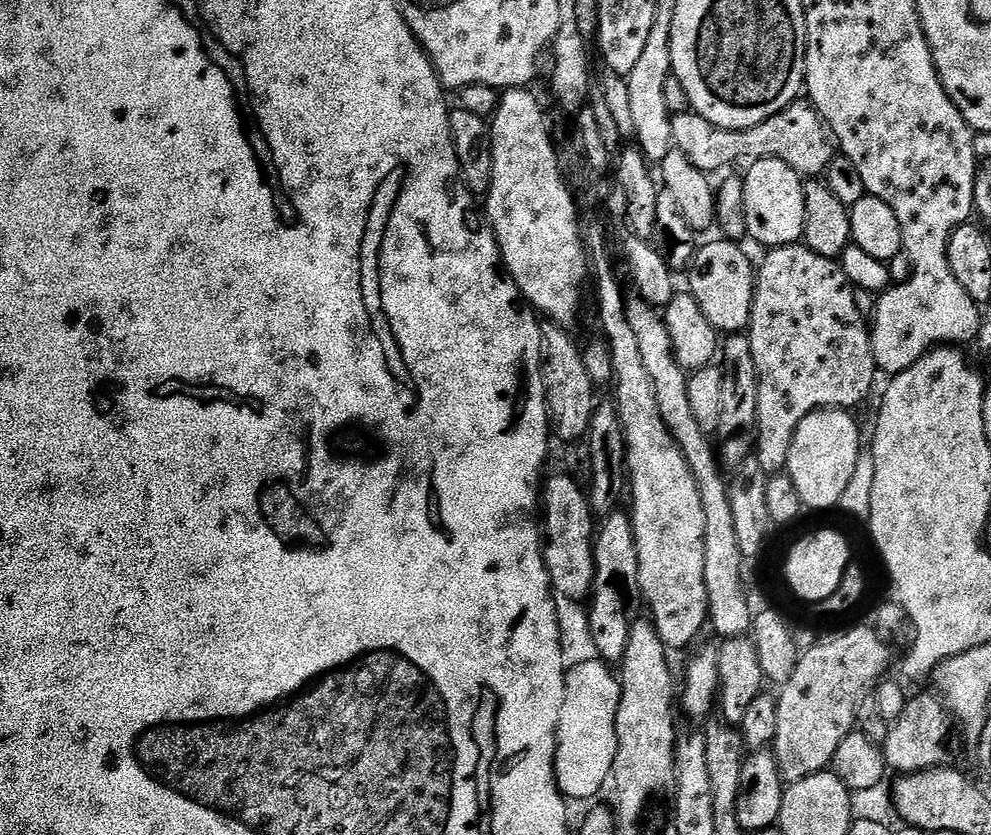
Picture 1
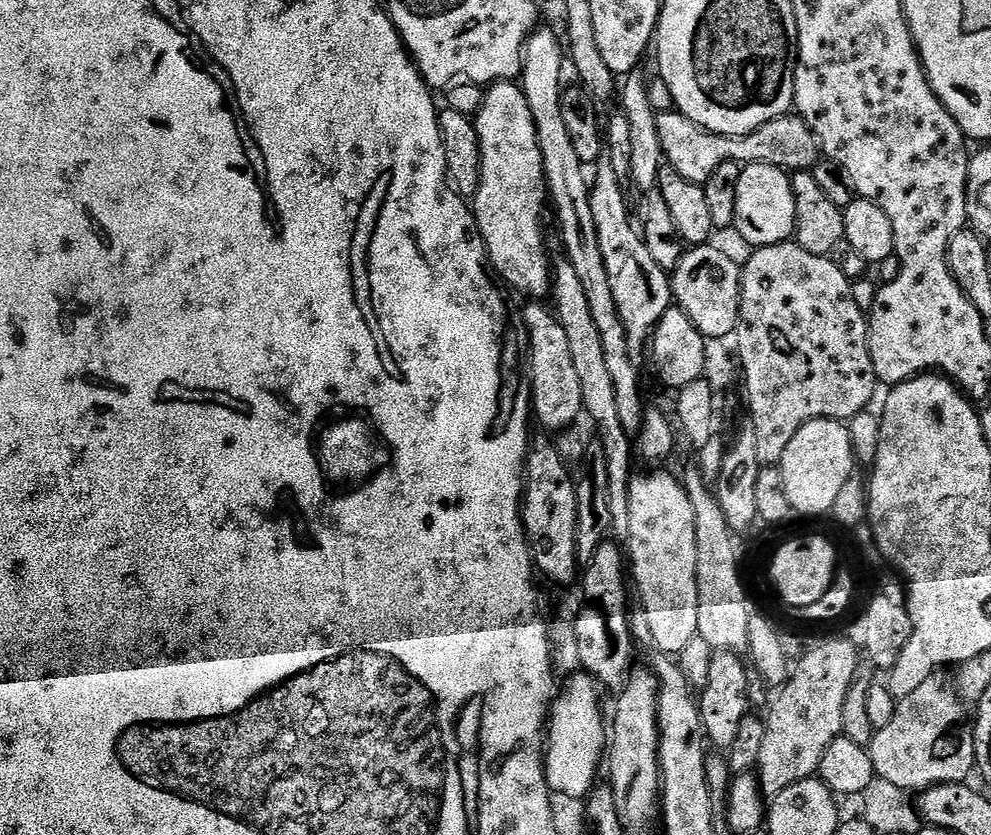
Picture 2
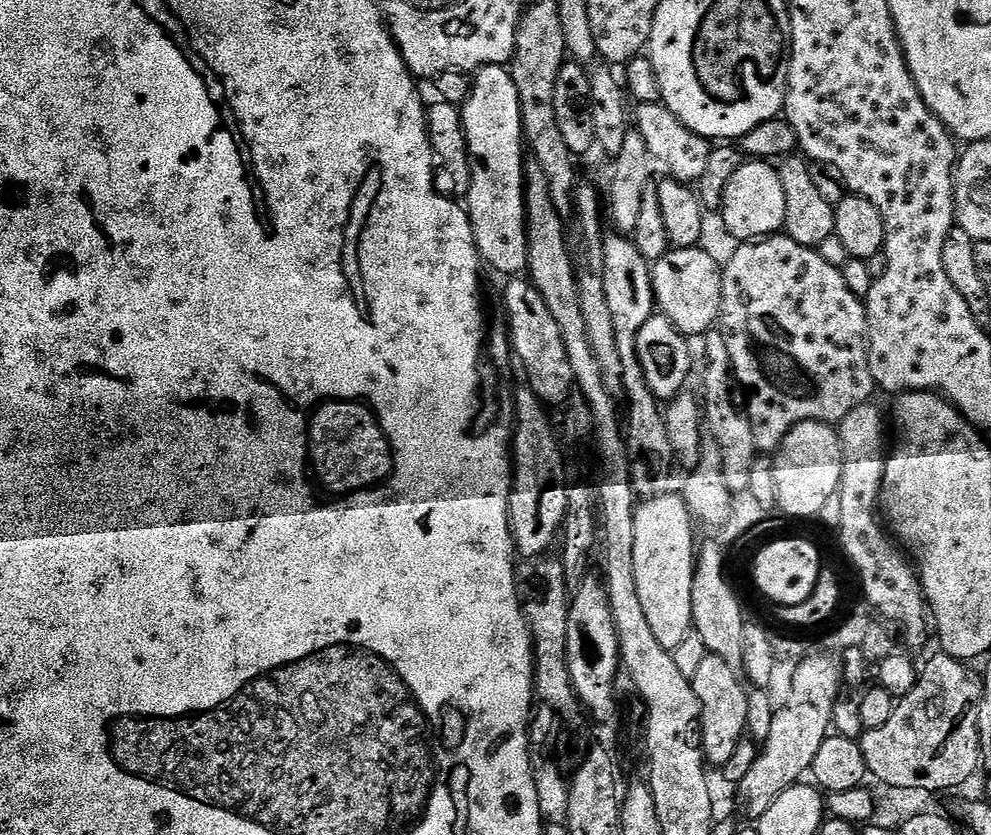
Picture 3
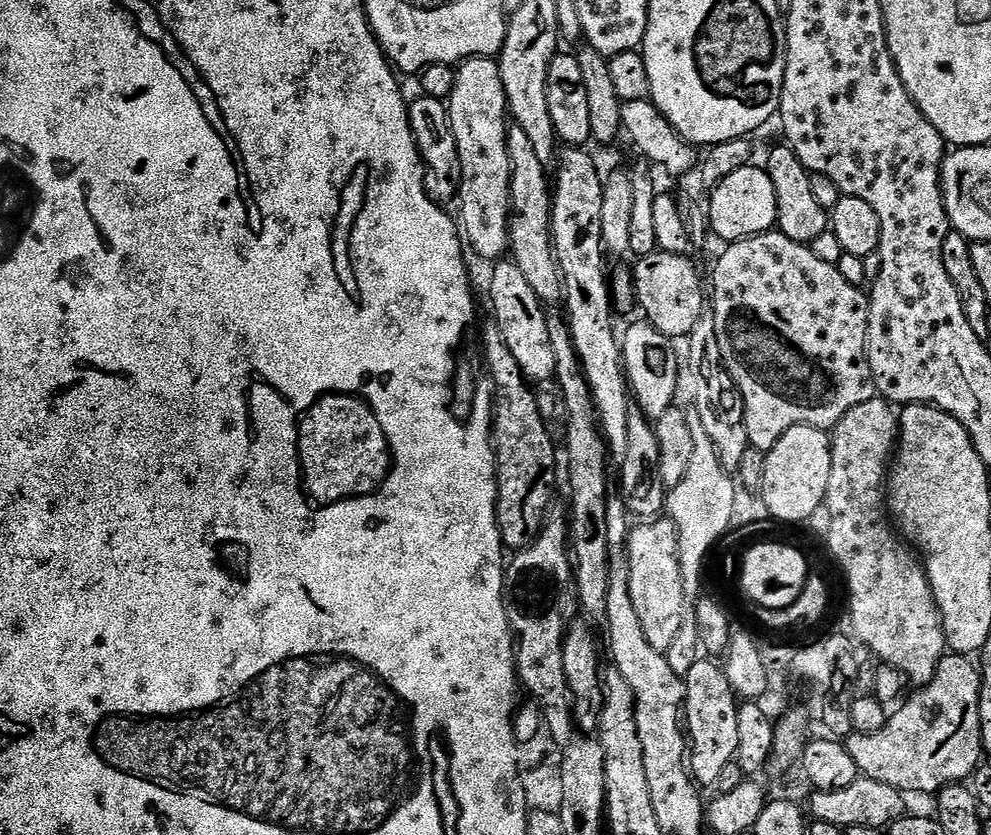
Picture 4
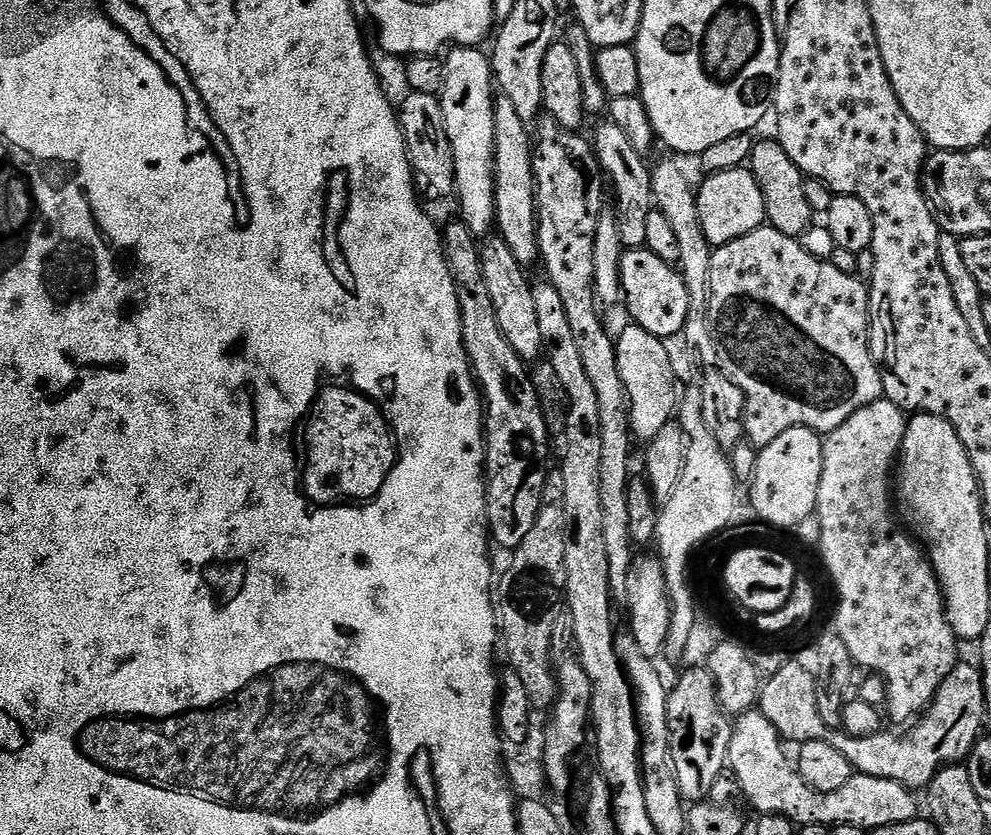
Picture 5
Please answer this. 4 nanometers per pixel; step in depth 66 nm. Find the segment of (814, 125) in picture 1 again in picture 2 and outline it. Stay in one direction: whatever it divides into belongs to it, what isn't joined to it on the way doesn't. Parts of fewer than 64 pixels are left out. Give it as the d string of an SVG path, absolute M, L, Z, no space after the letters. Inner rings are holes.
M661 112L657 115L658 138L664 151L667 167L673 168L682 178L703 186L722 166L722 162L738 162L740 165L765 164L778 166L785 172L807 172L816 167L822 159L820 143L815 134L806 126L801 116L785 114L758 126L750 134L741 136L723 136L717 132L698 126L681 112Z

